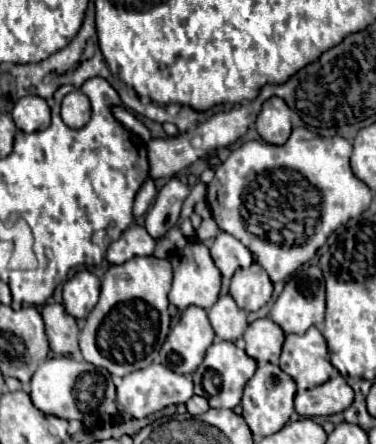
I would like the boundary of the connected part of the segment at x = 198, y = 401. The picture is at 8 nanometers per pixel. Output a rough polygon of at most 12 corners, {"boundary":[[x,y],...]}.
{"boundary":[[201,396],[187,402],[187,412],[197,416],[209,410],[209,404]]}

